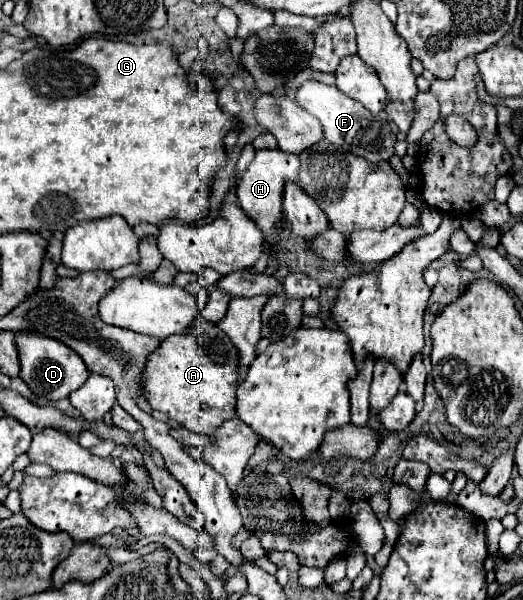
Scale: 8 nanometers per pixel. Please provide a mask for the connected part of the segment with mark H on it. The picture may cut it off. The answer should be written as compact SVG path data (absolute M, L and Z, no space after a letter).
M260 148L260 150L256 150L254 160L250 162L244 176L236 184L236 196L238 196L240 208L258 224L258 228L264 232L264 238L270 244L278 242L278 236L282 232L282 228L276 228L274 222L282 218L284 182L286 180L298 182L298 166L300 166L300 160L296 154L282 154L282 150L278 150L278 148L274 148L274 150Z

